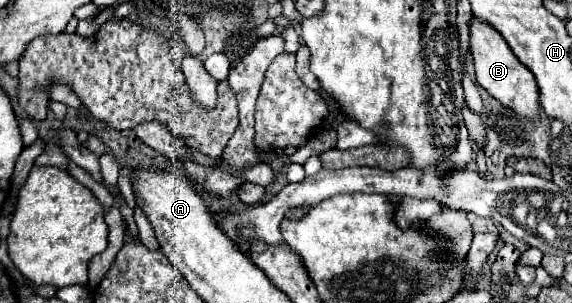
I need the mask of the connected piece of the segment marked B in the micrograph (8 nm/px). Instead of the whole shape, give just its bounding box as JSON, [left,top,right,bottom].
[469,16,539,120]

